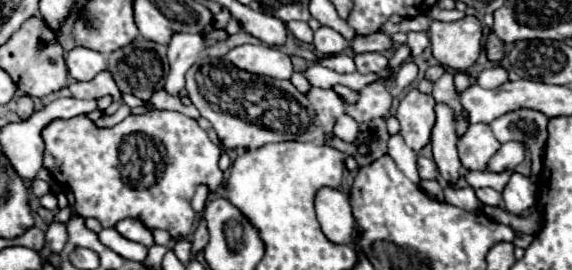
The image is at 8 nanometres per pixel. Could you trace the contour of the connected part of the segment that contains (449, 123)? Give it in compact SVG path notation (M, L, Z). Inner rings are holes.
M436 103L434 111L436 111L436 123L430 137L434 161L440 169L440 175L448 183L456 183L456 179L460 177L462 163L456 151L458 137L454 131L454 111L446 103Z

